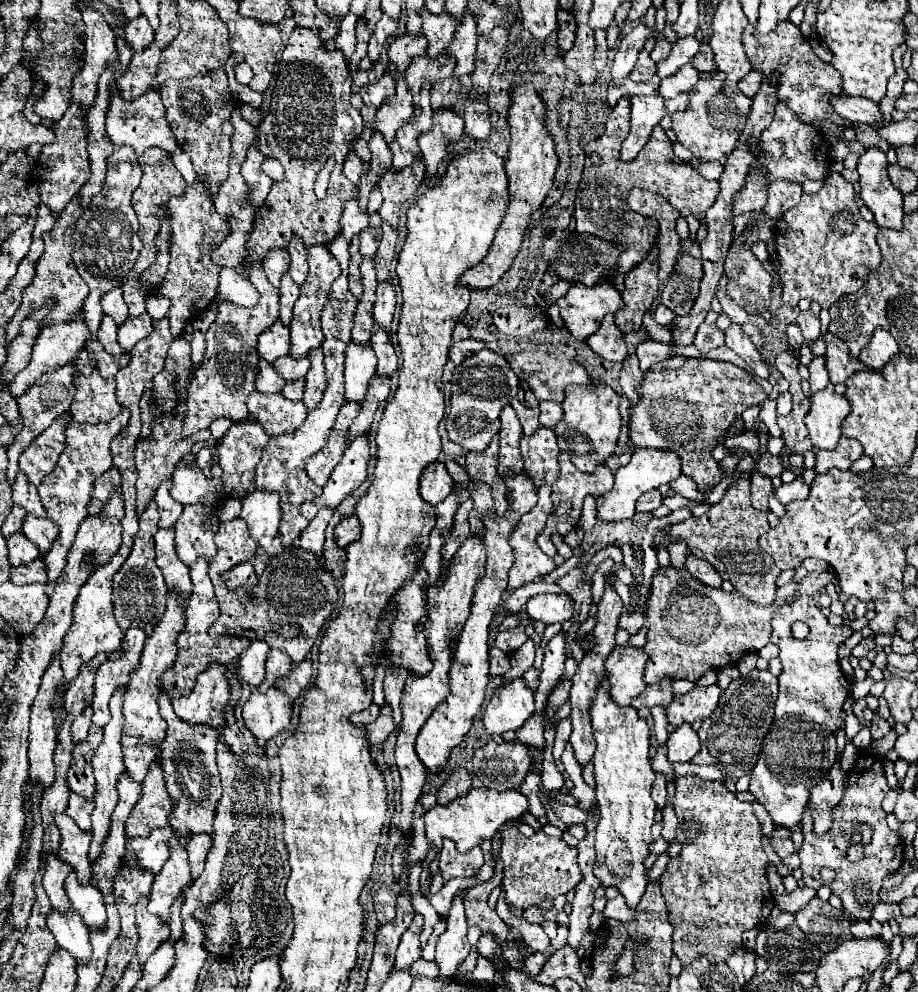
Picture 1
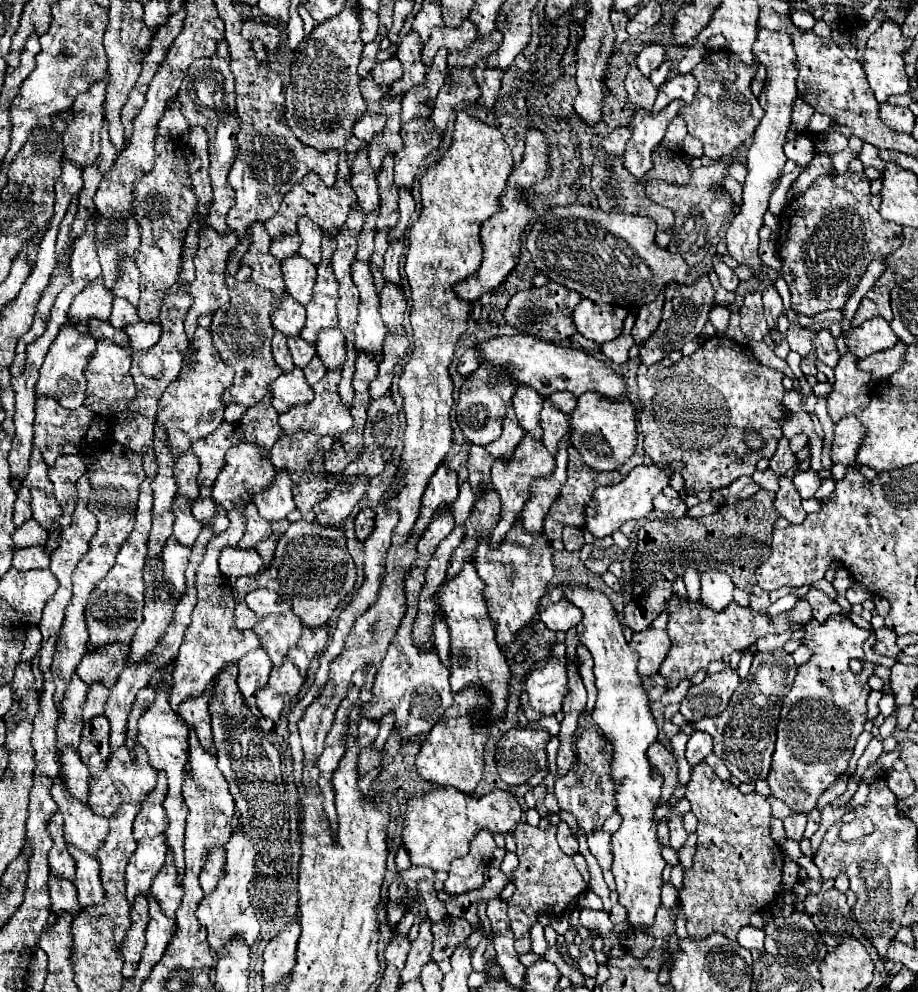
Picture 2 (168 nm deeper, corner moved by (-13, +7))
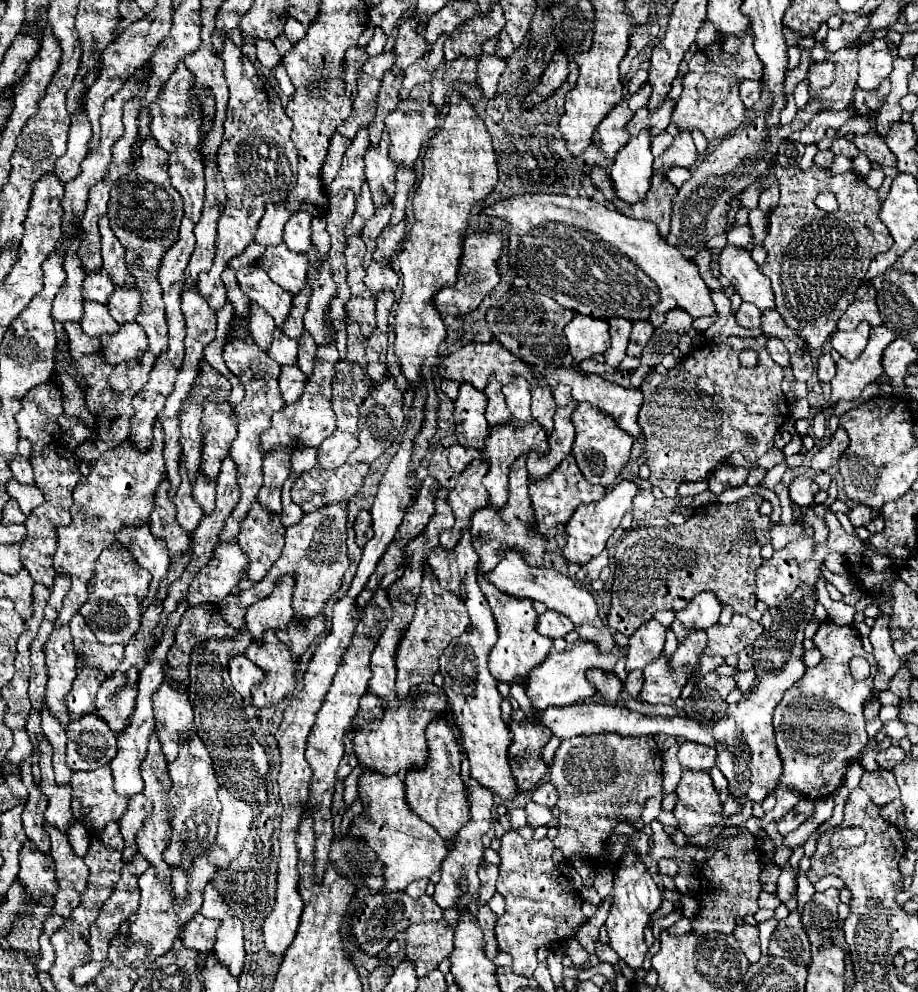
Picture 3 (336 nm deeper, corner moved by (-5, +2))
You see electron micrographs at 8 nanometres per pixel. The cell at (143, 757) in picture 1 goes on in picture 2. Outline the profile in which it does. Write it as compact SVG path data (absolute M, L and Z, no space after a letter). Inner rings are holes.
M136 743L136 761L132 761L132 753L128 753L124 747L116 749L112 753L112 757L106 763L106 771L90 777L90 809L96 815L102 817L110 817L120 803L130 803L130 801L144 801L144 797L154 789L156 785L156 769L152 769L152 765L148 765L148 757L144 757L144 747L140 743Z

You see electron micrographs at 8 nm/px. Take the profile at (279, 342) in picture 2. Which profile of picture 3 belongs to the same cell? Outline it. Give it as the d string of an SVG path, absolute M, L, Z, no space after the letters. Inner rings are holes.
M252 304L252 312L250 312L250 334L254 336L254 342L262 348L268 350L270 342L272 342L272 332L276 328L276 324L272 322L270 314L264 314L264 310L260 310L260 306Z

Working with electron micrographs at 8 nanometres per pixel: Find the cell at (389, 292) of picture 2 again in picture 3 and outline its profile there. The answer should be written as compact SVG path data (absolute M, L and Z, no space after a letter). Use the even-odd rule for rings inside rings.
M376 260L370 262L370 266L366 268L366 278L364 278L364 284L370 292L378 292L382 288L388 288L388 290L396 290L396 282L398 282L398 276L396 272L392 270L390 264L380 264Z

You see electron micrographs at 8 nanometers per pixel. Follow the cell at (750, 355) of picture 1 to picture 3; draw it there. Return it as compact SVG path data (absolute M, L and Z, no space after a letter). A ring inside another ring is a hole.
M742 302L742 306L738 308L736 312L736 320L740 326L746 326L746 328L758 328L760 326L760 310L748 302Z

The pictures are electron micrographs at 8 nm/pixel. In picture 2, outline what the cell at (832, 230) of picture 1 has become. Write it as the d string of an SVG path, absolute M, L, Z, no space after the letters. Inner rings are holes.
M846 171L844 175L820 175L812 181L804 195L798 195L788 201L780 213L780 259L782 259L782 277L788 283L788 271L796 277L794 283L788 283L792 293L792 309L800 315L814 317L826 309L842 309L852 291L856 289L860 277L866 273L866 267L880 257L888 257L902 245L902 227L890 221L884 221L880 213L870 205L870 179L864 173Z

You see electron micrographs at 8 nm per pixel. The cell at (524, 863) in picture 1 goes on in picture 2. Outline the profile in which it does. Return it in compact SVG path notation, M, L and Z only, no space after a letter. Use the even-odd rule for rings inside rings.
M520 821L516 829L512 831L516 837L516 855L518 855L518 869L514 871L514 885L516 893L512 899L508 899L508 919L510 927L514 931L516 939L516 951L518 953L528 953L530 951L530 927L536 923L538 913L546 915L562 915L562 913L552 913L552 911L562 911L572 899L576 899L582 891L588 889L584 883L580 871L576 871L576 865L572 861L572 855L566 855L558 841L556 841L556 825L548 825L546 829L530 827L526 821Z

